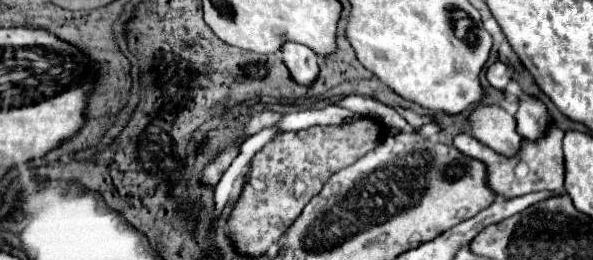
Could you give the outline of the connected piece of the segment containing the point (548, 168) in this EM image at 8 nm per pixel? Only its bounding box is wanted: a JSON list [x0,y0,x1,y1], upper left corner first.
[453,125,565,199]

